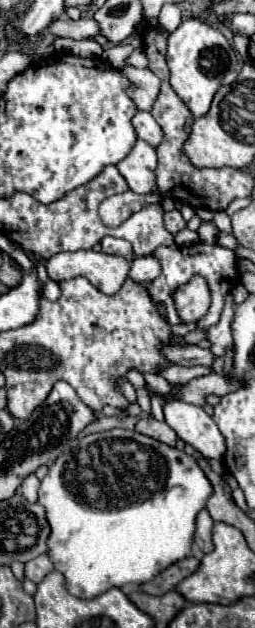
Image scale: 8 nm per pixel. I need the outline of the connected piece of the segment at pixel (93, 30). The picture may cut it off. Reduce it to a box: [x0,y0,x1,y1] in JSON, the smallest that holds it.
[44,17,100,39]

